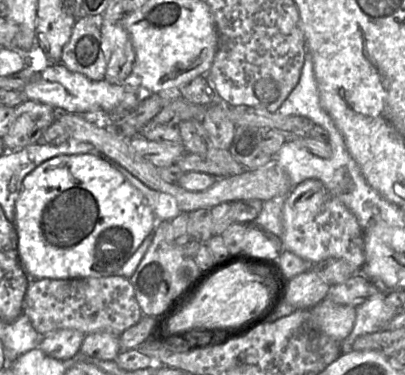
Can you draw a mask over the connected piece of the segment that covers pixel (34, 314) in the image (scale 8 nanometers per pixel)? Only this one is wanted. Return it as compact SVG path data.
M119 275L30 280L24 295L23 313L42 336L60 329L76 329L85 335L100 331L120 335L143 316L130 280Z

